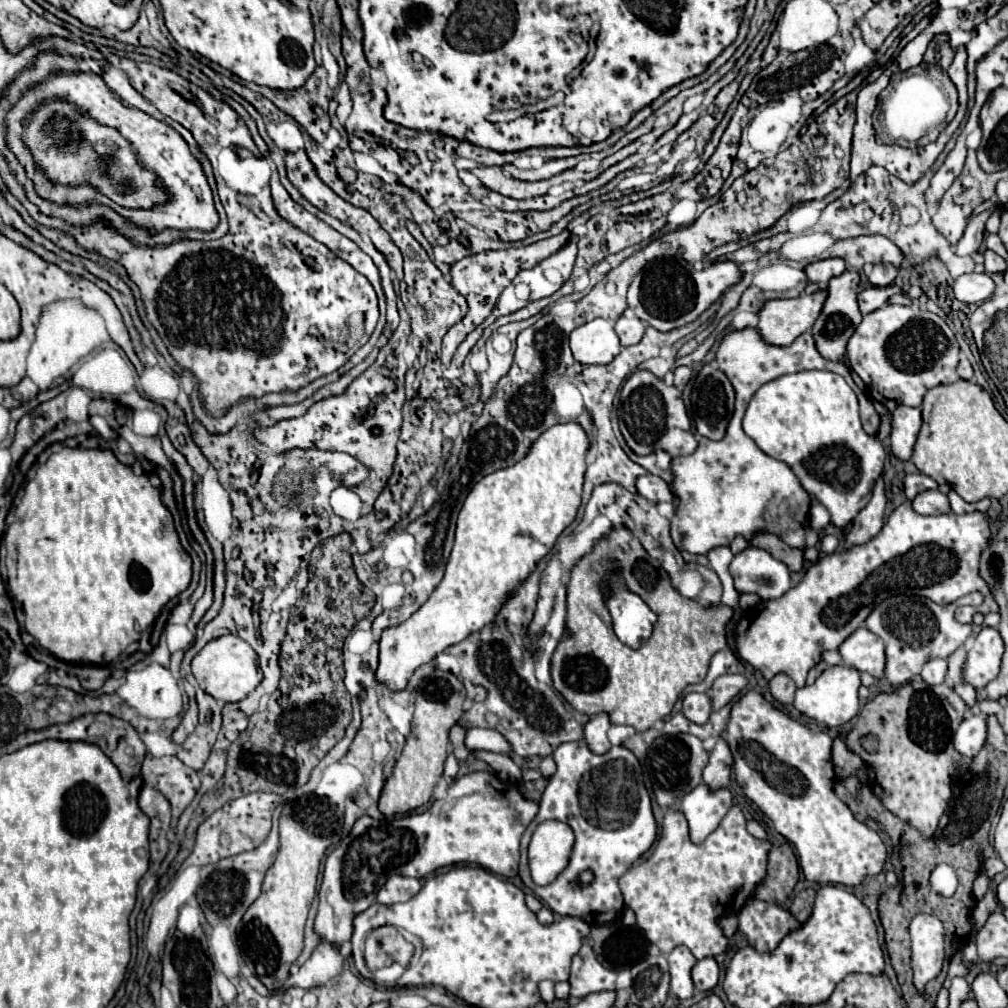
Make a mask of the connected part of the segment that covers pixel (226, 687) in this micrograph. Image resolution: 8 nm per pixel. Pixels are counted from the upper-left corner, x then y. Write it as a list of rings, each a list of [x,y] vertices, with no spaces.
[[[223,635],[213,641],[209,641],[191,661],[193,675],[199,683],[199,687],[213,695],[217,701],[223,703],[237,703],[245,699],[263,679],[263,671],[259,669],[259,659],[257,653],[249,643],[245,643],[237,635]]]

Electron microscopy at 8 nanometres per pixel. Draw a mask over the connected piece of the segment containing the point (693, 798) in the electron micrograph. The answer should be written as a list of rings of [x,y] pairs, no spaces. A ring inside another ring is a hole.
[[[701,783],[687,793],[681,801],[681,811],[689,821],[691,841],[701,843],[711,831],[715,831],[731,805],[731,791],[727,787],[711,789]]]

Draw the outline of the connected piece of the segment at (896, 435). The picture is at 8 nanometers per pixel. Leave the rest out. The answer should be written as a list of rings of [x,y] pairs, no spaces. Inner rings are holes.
[[[897,407],[893,411],[893,431],[891,431],[891,451],[901,461],[911,457],[919,427],[921,427],[921,407]]]

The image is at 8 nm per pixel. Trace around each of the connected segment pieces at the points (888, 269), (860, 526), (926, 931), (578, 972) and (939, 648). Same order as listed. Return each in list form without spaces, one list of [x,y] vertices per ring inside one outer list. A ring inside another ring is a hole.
[[[873,265],[871,273],[867,275],[867,279],[877,285],[877,287],[887,287],[887,285],[893,285],[895,277],[897,277],[897,267],[895,265]]]
[[[879,477],[875,489],[873,489],[873,497],[867,503],[865,509],[861,509],[857,513],[857,517],[853,519],[853,527],[847,533],[847,541],[845,547],[851,545],[859,545],[859,543],[867,543],[871,537],[875,537],[881,529],[883,529],[883,515],[885,515],[885,505],[887,505],[887,497],[885,497],[885,483],[883,477]]]
[[[917,915],[909,925],[913,983],[923,991],[925,983],[941,973],[945,952],[943,923],[935,915]]]
[[[585,943],[579,953],[573,957],[571,965],[571,995],[577,999],[583,999],[591,993],[601,993],[601,991],[613,991],[617,981],[617,973],[611,969],[605,969],[597,957],[595,951],[589,943]]]
[[[971,593],[967,597],[961,597],[959,601],[953,601],[951,605],[937,605],[927,597],[917,595],[895,595],[885,601],[881,601],[867,617],[865,625],[869,631],[879,635],[885,643],[885,673],[883,677],[891,683],[891,687],[899,687],[907,681],[911,681],[915,675],[921,673],[921,667],[935,657],[947,659],[951,653],[955,653],[973,633],[973,625],[963,625],[955,619],[955,609],[959,605],[973,605],[979,607],[983,597],[979,593]]]

